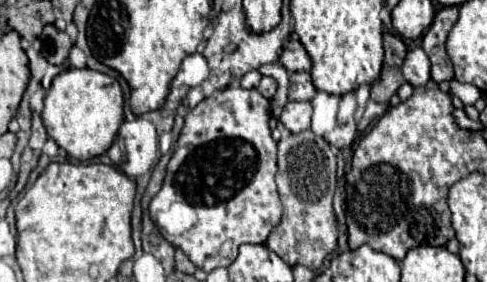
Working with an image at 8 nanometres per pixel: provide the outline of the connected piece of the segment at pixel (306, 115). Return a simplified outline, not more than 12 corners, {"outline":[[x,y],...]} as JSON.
{"outline":[[289,101],[281,113],[287,131],[309,129],[311,103]]}

